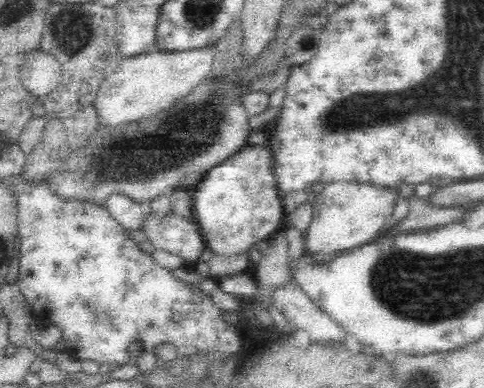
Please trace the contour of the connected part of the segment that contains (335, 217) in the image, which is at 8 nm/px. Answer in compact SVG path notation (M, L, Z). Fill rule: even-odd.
M372 181L323 183L312 202L311 223L302 232L306 261L313 266L329 263L341 250L359 247L386 232L399 198L399 188L395 185Z

